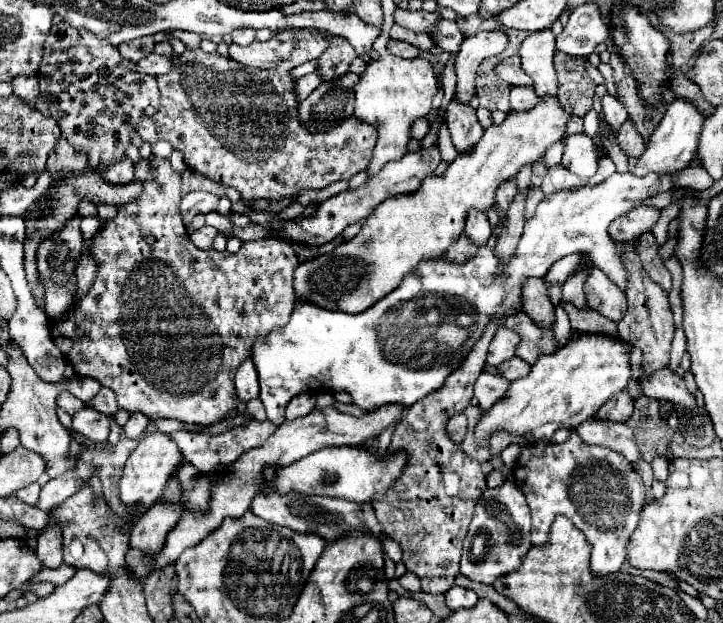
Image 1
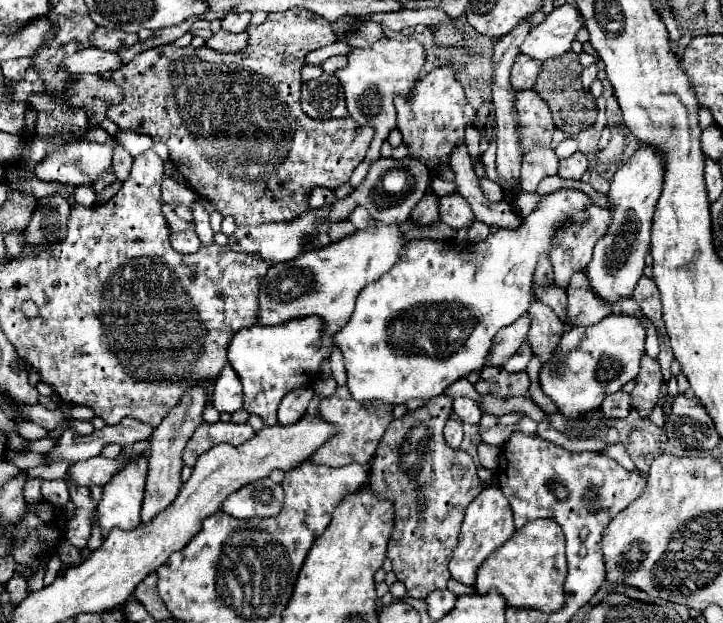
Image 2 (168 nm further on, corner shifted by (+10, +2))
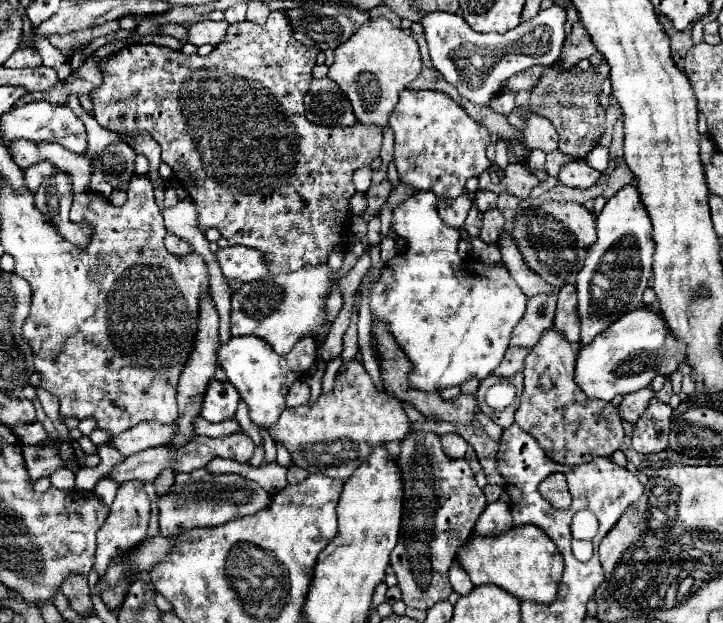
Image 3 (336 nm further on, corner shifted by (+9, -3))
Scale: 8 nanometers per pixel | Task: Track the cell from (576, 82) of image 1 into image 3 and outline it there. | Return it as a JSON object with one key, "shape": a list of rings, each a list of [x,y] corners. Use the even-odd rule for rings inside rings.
{"shape":[[[606,61],[599,66],[591,66],[589,70],[581,70],[579,66],[561,68],[549,66],[541,76],[539,84],[531,90],[529,110],[551,120],[559,134],[559,150],[573,158],[583,158],[601,138],[605,130],[605,110],[599,104],[601,82],[609,77],[610,68]]]}

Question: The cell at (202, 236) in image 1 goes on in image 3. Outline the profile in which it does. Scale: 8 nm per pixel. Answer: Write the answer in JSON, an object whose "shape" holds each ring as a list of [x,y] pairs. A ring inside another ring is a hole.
{"shape":[[[167,232],[167,236],[165,236],[165,248],[175,256],[185,256],[185,254],[193,252],[191,244],[187,244],[185,240],[181,240],[179,236],[175,236],[171,232]]]}

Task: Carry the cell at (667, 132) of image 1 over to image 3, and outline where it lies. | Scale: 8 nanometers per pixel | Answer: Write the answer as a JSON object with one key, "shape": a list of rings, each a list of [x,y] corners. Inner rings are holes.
{"shape":[[[627,184],[613,198],[607,200],[605,208],[597,214],[597,240],[587,248],[585,266],[577,276],[579,316],[581,316],[581,346],[589,344],[593,336],[603,332],[623,314],[641,308],[643,290],[651,274],[653,260],[653,238],[651,220],[641,204],[635,184]]]}

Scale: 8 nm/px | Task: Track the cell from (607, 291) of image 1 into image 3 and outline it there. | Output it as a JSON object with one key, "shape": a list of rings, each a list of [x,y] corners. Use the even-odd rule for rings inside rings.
{"shape":[[[565,284],[557,294],[557,314],[555,314],[555,328],[565,334],[565,338],[573,344],[579,344],[581,324],[577,316],[577,292],[573,284]]]}

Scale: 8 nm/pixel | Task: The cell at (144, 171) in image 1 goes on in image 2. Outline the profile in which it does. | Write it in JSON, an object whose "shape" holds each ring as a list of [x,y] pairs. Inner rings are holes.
{"shape":[[[122,145],[114,147],[112,167],[114,167],[114,171],[116,171],[116,175],[118,175],[120,181],[124,181],[124,179],[128,177],[128,171],[130,171],[130,167],[132,167],[132,155],[130,155]]]}

